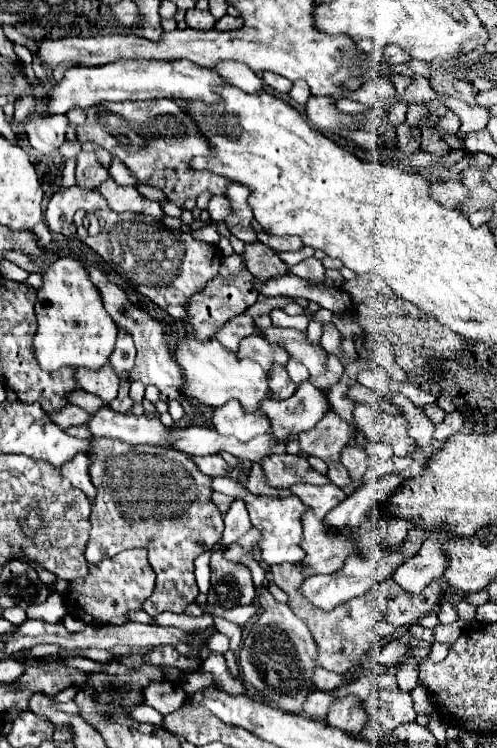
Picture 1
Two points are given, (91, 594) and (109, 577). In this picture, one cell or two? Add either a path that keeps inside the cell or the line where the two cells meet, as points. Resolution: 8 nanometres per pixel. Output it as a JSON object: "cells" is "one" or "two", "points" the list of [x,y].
{"cells":"one","points":[[95,582]]}

